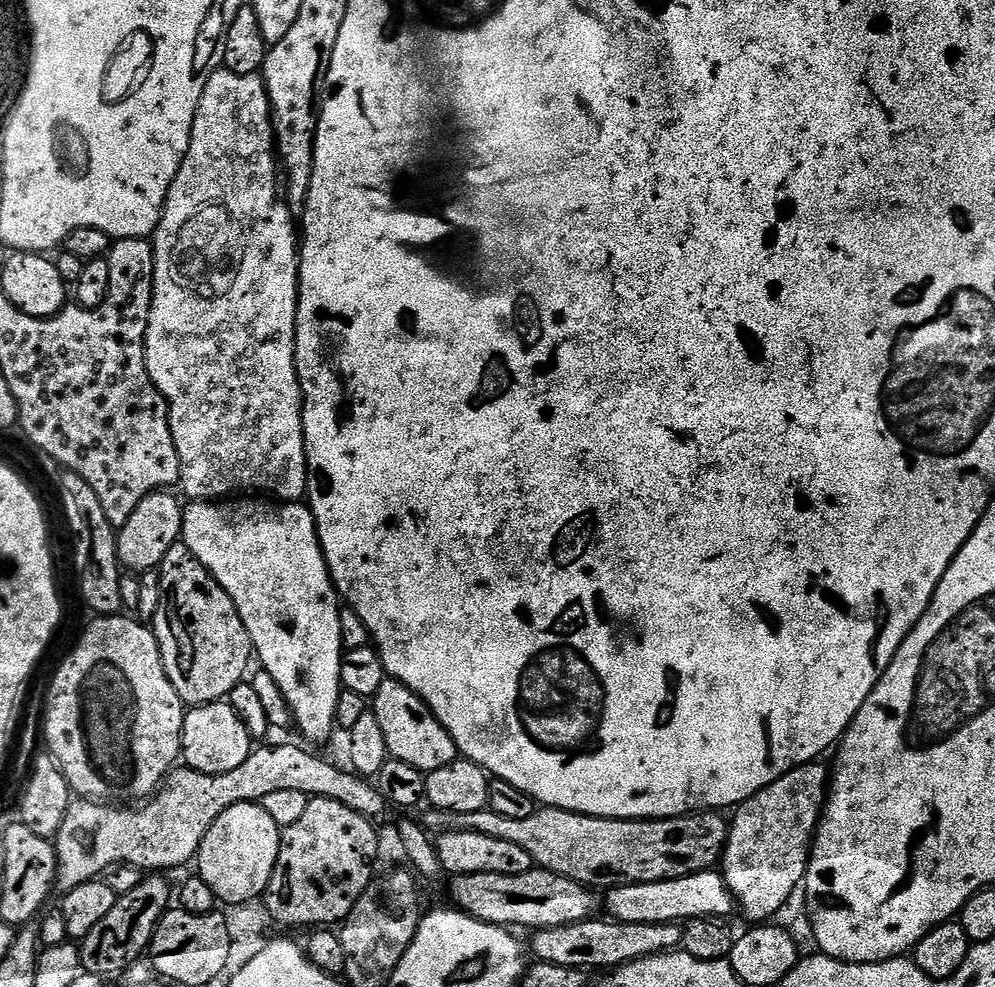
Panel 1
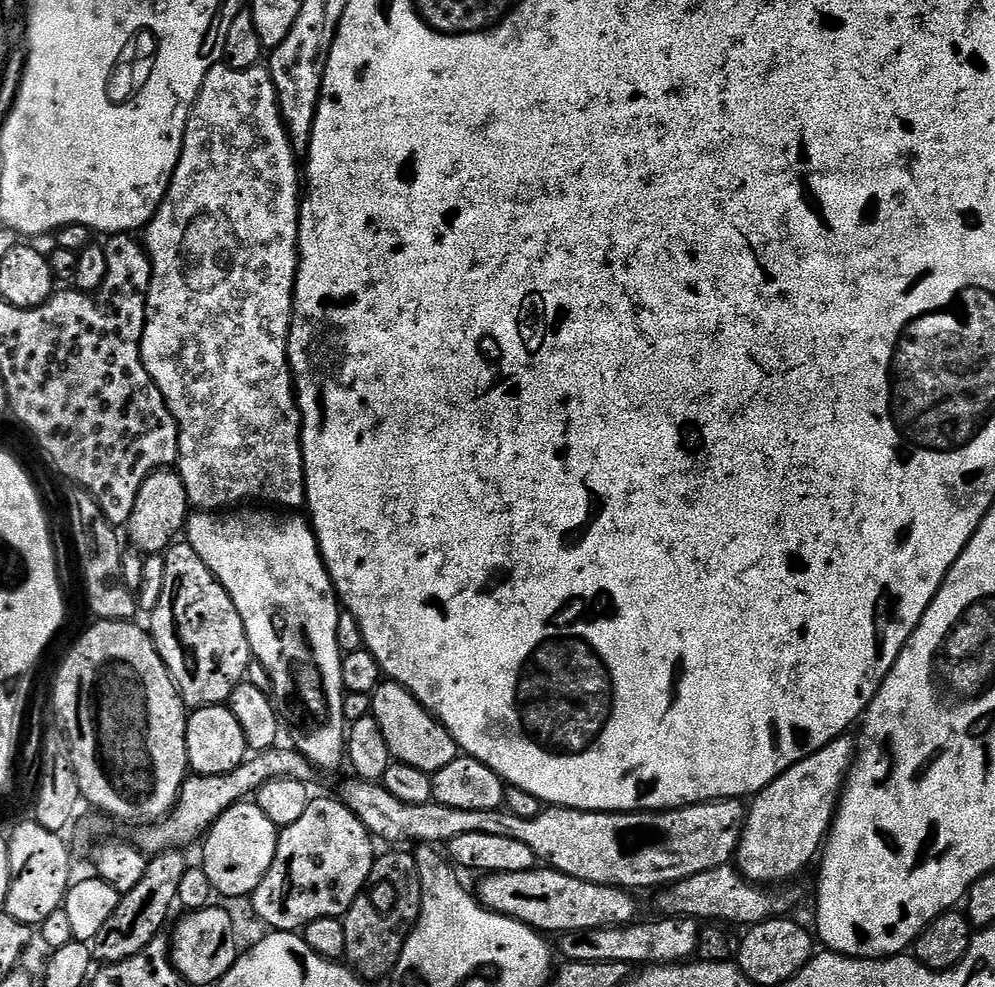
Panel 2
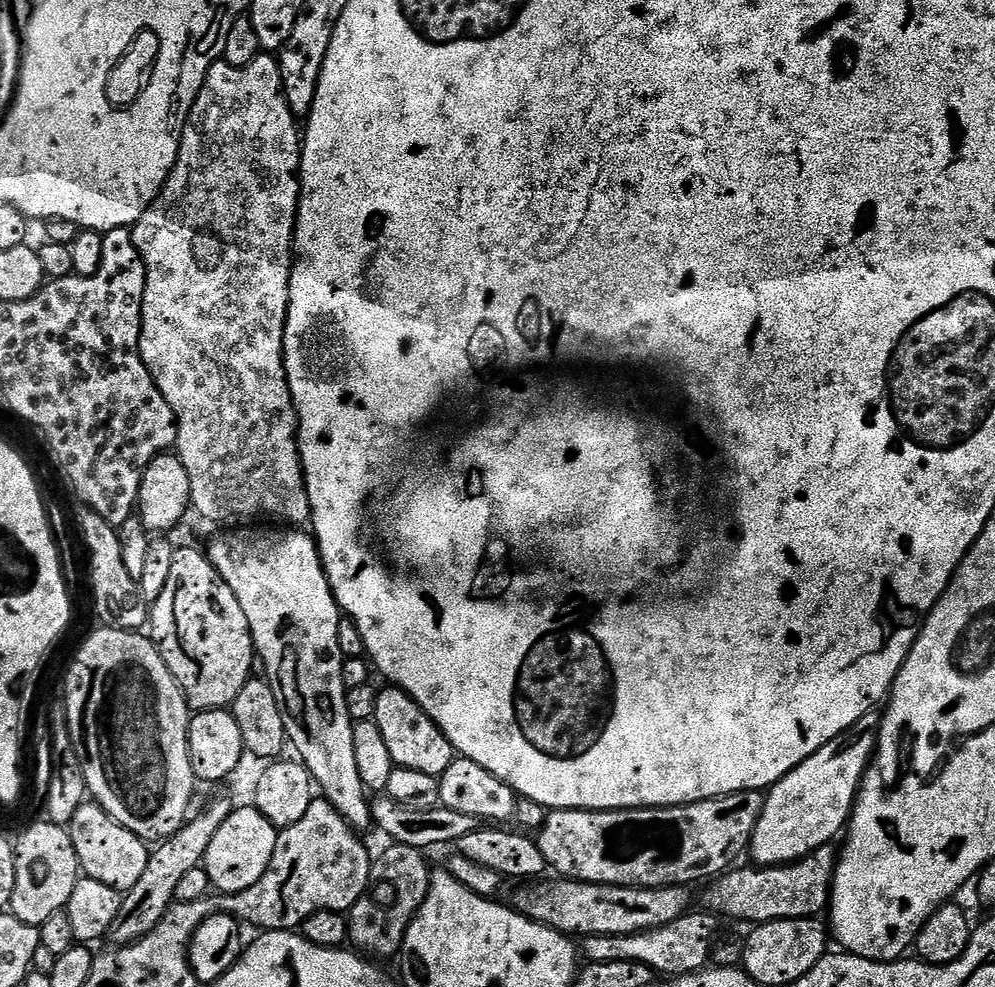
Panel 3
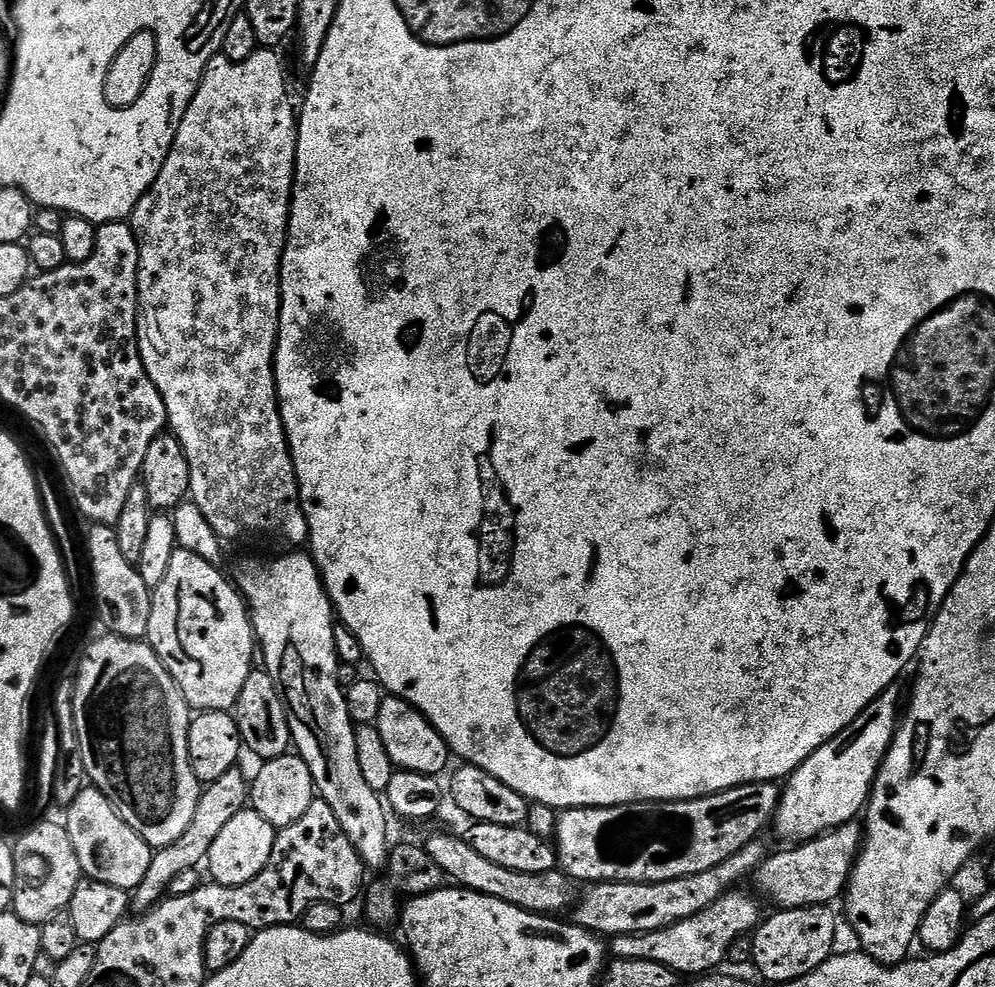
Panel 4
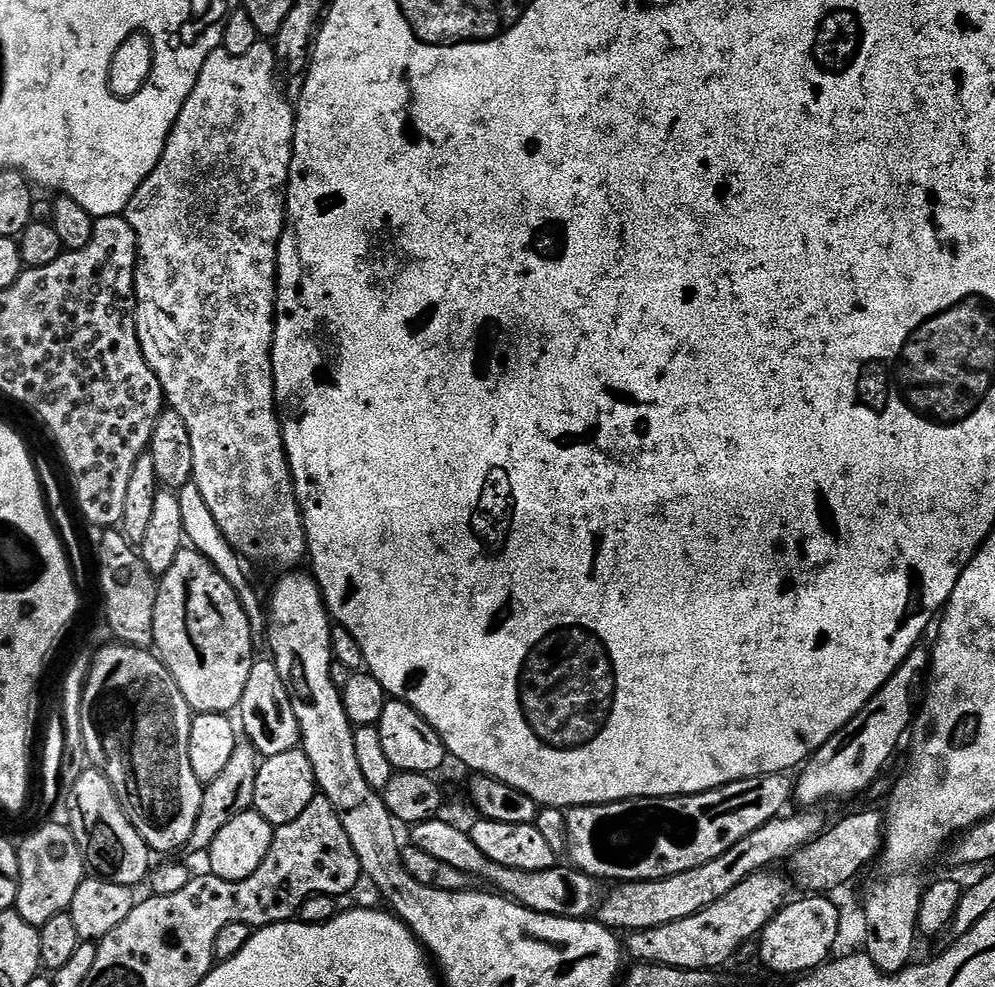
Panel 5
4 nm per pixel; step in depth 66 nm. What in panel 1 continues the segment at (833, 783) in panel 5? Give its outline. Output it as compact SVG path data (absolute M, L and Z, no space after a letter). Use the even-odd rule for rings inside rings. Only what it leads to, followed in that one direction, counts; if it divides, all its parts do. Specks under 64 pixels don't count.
M813 762L787 772L735 809L722 857L722 875L739 911L741 908L745 918L752 920L748 922L771 921L768 919L782 911L795 892L797 895L829 791L829 765Z

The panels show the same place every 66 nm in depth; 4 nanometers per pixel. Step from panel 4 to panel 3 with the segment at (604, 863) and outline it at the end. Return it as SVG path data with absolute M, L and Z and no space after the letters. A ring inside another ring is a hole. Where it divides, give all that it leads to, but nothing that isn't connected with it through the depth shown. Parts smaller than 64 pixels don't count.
M763 791L759 792L735 792L734 794L730 794L729 796L719 796L716 800L703 800L702 802L698 802L697 804L681 804L679 808L613 808L611 810L589 810L586 808L557 808L555 810L549 811L547 815L544 817L544 825L538 829L535 833L534 839L536 841L536 845L540 850L542 850L542 856L546 858L546 862L548 863L548 868L554 870L556 868L555 875L557 877L563 878L565 880L581 880L581 882L590 882L591 884L613 884L614 886L630 886L631 888L669 888L671 884L683 884L685 886L692 886L692 883L695 880L704 880L703 882L711 881L713 878L729 871L737 863L736 860L740 855L747 853L749 851L752 835L754 834L754 830L758 826L758 818L762 814L762 810L764 809L764 798L765 793Z

